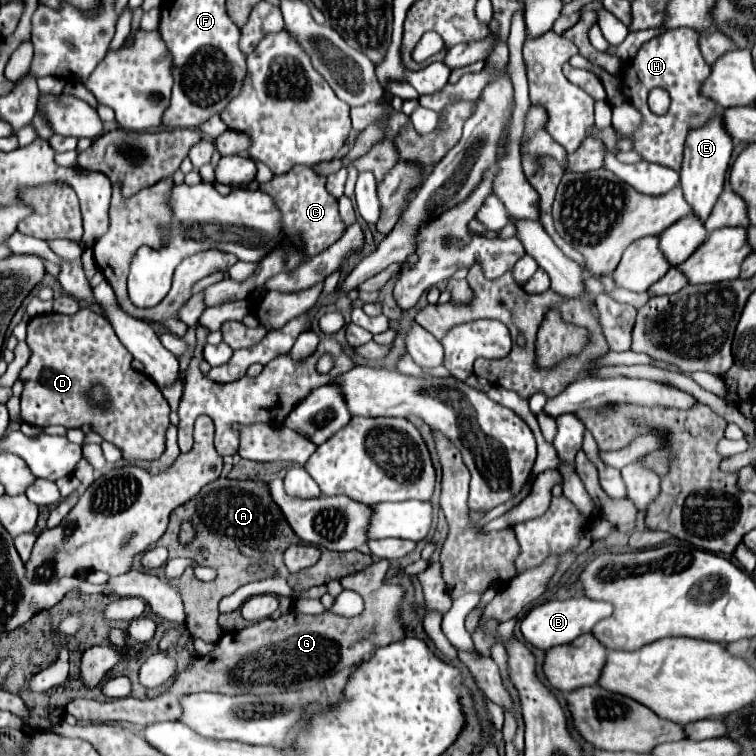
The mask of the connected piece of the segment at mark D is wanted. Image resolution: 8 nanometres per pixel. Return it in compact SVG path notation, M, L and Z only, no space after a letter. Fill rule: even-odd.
M84 307L76 315L48 313L32 317L28 323L26 343L32 355L26 367L20 371L20 379L24 381L24 391L20 397L22 423L36 427L82 427L90 423L96 433L100 433L106 441L122 451L124 459L154 461L162 457L162 451L166 449L166 425L170 425L170 405L158 387L143 387L142 382L148 377L132 369L132 355L116 339L114 329L110 327L110 323L106 323L106 317L102 313ZM96 387L102 387L108 393L108 401L104 407L94 407L88 401L88 391Z

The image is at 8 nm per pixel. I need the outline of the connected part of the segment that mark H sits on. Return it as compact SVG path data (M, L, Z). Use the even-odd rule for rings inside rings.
M678 27L674 31L666 31L662 33L660 37L654 37L650 41L646 41L640 51L626 61L626 65L622 67L622 95L626 101L630 101L642 115L642 121L640 125L634 129L632 135L622 135L618 129L616 135L618 139L630 139L634 143L634 151L644 159L644 161L650 161L650 163L660 163L660 165L666 165L674 171L680 171L682 167L682 151L684 151L684 139L686 139L686 131L690 131L690 127L694 127L694 123L702 123L702 119L706 119L706 115L710 115L710 111L716 111L716 103L710 99L710 97L704 97L700 87L704 85L704 81L708 79L710 75L710 67L708 63L704 61L702 53L700 53L700 47L698 47L698 33L696 31L690 31L688 27ZM656 87L662 87L670 93L670 109L668 113L664 115L656 115L650 111L648 107L648 93Z

